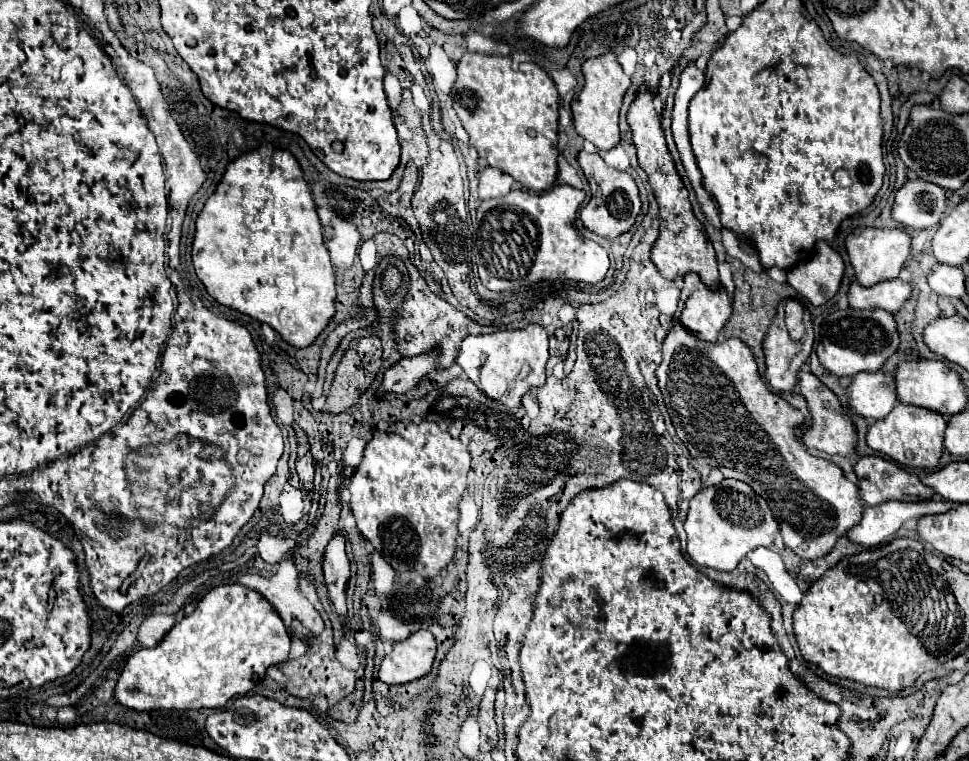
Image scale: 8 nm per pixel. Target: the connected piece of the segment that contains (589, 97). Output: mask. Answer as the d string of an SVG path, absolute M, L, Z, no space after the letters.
M605 53L595 59L587 59L583 63L583 75L585 75L585 87L581 93L571 101L571 113L573 113L573 125L575 131L591 141L597 149L609 151L619 143L619 109L625 91L631 85L631 79L623 73L617 57L613 53Z

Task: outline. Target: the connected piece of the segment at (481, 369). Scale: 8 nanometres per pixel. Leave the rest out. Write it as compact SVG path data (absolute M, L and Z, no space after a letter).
M529 325L521 331L497 331L491 335L465 337L457 363L469 379L491 399L507 407L519 407L521 397L531 387L545 385L545 363L549 359L549 337L541 325Z

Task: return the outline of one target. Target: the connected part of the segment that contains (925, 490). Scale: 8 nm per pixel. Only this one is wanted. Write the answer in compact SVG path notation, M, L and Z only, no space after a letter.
M867 455L867 457L859 457L859 461L855 463L855 473L859 479L859 495L865 501L865 505L873 507L877 503L885 503L885 501L927 501L935 495L935 491L927 485L923 485L919 481L919 477L915 473L909 473L905 469L901 469L897 463L877 457L877 455Z

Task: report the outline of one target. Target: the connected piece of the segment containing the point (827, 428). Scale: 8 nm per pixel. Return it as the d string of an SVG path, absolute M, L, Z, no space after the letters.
M801 371L801 375L799 375L799 393L807 399L809 411L813 415L813 427L803 433L803 443L807 447L825 451L829 455L845 457L849 453L855 453L857 427L853 425L851 417L847 417L847 413L843 411L843 403L839 401L839 397L827 385L823 385L811 371Z

